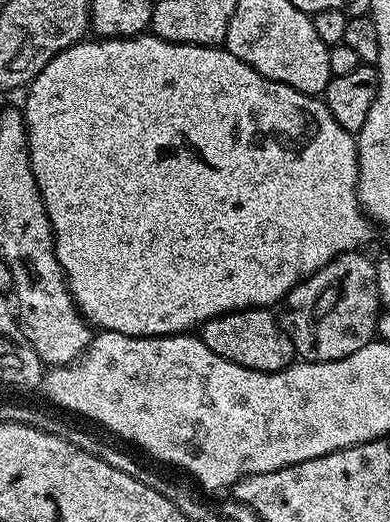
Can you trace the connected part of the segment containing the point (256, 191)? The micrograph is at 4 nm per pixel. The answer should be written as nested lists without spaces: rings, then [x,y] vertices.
[[[151,32],[138,34],[134,38],[102,38],[75,42],[70,48],[58,52],[58,56],[54,56],[54,60],[50,60],[50,64],[46,64],[46,68],[42,68],[42,72],[38,72],[38,76],[27,87],[26,93],[28,93],[28,99],[25,100],[24,106],[22,105],[22,113],[24,123],[28,126],[28,155],[34,172],[34,180],[38,184],[40,195],[44,198],[44,207],[52,225],[58,264],[62,268],[64,279],[68,281],[68,291],[76,302],[76,309],[88,321],[88,325],[97,331],[122,332],[126,336],[138,336],[139,338],[187,334],[203,327],[204,323],[209,322],[211,318],[221,318],[223,314],[233,314],[236,310],[275,307],[277,304],[283,303],[284,297],[308,275],[318,272],[340,254],[359,251],[372,238],[373,223],[360,207],[360,197],[356,191],[358,188],[356,138],[347,134],[342,128],[342,124],[338,124],[338,120],[334,120],[334,116],[328,111],[328,106],[319,97],[303,94],[286,84],[278,84],[274,80],[262,77],[257,70],[250,68],[250,64],[238,60],[226,48],[187,46],[177,42],[167,42],[157,38]]]

